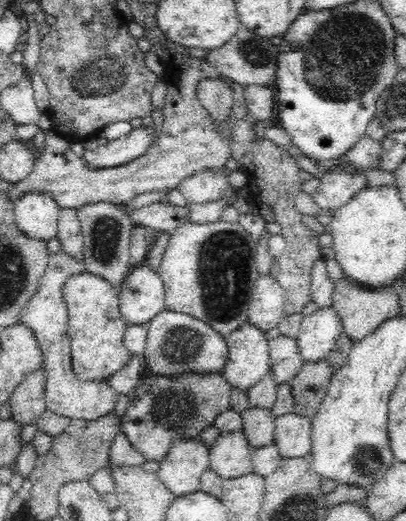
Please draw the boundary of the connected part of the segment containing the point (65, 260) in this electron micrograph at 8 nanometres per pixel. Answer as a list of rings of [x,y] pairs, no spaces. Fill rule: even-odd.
[[[62,249],[53,253],[49,257],[46,271],[39,279],[38,291],[31,297],[28,305],[22,308],[20,320],[32,329],[44,352],[42,368],[46,370],[47,378],[46,409],[71,420],[96,421],[100,417],[110,415],[116,409],[119,394],[109,385],[108,379],[81,382],[72,367],[68,337],[68,304],[62,287],[69,277],[84,272],[86,272],[86,260],[83,256],[73,257]]]

